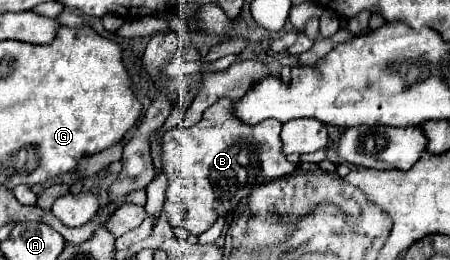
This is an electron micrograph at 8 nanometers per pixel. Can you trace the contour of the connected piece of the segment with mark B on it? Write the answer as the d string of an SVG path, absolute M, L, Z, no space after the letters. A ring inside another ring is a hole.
M219 99L195 127L175 127L163 135L161 165L167 175L163 211L171 227L183 227L191 235L205 233L219 215L235 207L253 187L289 175L297 167L281 151L281 123L267 119L257 127L245 127L237 119L229 119L229 105L229 99Z

